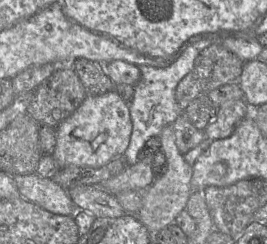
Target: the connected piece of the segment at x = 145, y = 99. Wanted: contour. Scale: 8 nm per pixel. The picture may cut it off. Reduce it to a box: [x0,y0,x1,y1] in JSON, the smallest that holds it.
[123,36,214,166]

